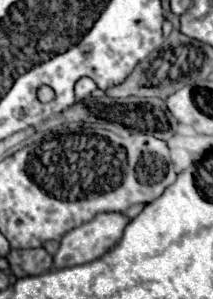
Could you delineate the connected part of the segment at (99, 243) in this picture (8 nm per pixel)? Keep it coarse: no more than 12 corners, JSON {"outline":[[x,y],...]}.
{"outline":[[102,212],[70,230],[54,254],[66,268],[100,258],[132,218]]}

